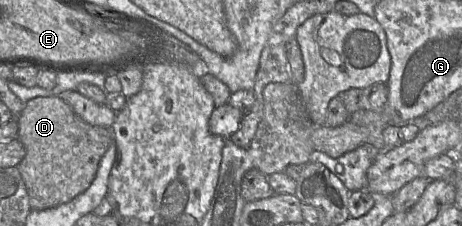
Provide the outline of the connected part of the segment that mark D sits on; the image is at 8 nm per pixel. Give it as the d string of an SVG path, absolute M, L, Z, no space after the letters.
M59 96L29 100L17 118L18 139L25 148L25 156L17 167L31 210L45 210L66 203L91 185L101 158L114 140L112 127L85 122Z

